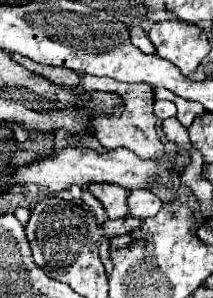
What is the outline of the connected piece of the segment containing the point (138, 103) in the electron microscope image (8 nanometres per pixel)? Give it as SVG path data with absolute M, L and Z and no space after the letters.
M77 72L81 76L81 92L83 94L91 94L91 92L113 92L117 96L121 96L121 106L115 108L113 112L101 114L101 116L91 116L91 128L93 128L93 136L107 148L107 150L115 150L115 148L127 148L133 150L139 158L145 160L155 160L155 158L163 158L165 156L165 146L161 144L159 136L157 136L157 122L159 118L153 114L153 88L149 84L125 84L125 82L117 82L111 78L97 78L97 76L89 76L83 72Z

